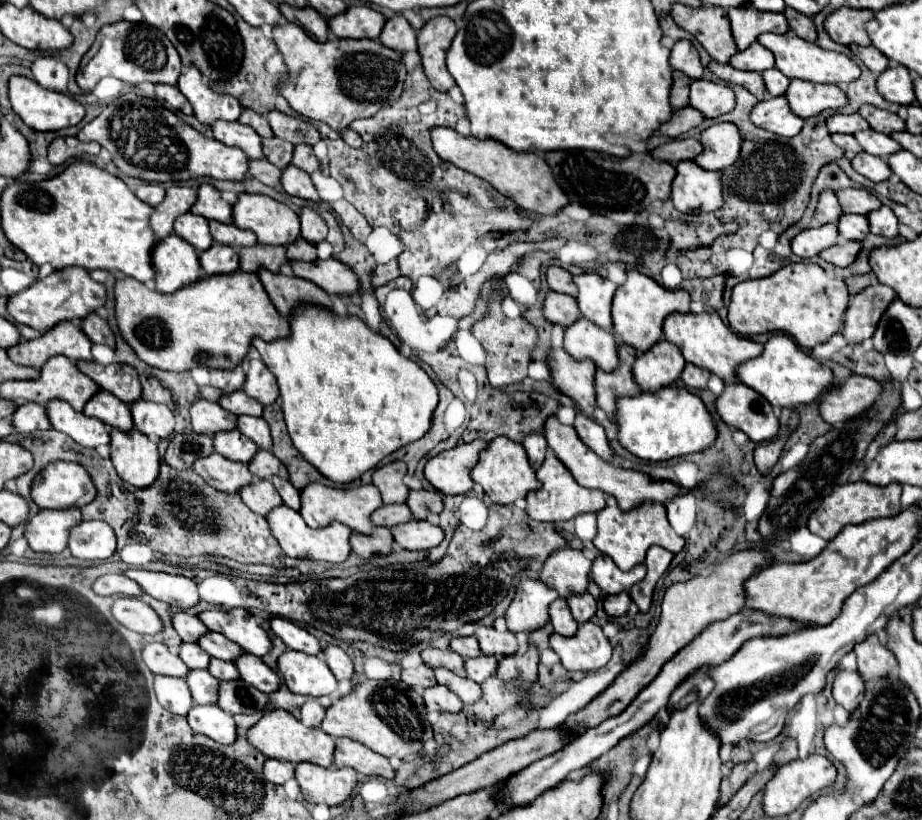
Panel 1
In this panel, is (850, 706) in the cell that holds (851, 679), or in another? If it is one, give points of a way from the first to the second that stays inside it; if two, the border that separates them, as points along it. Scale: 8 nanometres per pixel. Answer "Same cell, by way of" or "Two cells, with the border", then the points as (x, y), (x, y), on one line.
Same cell, by way of (854, 693)

